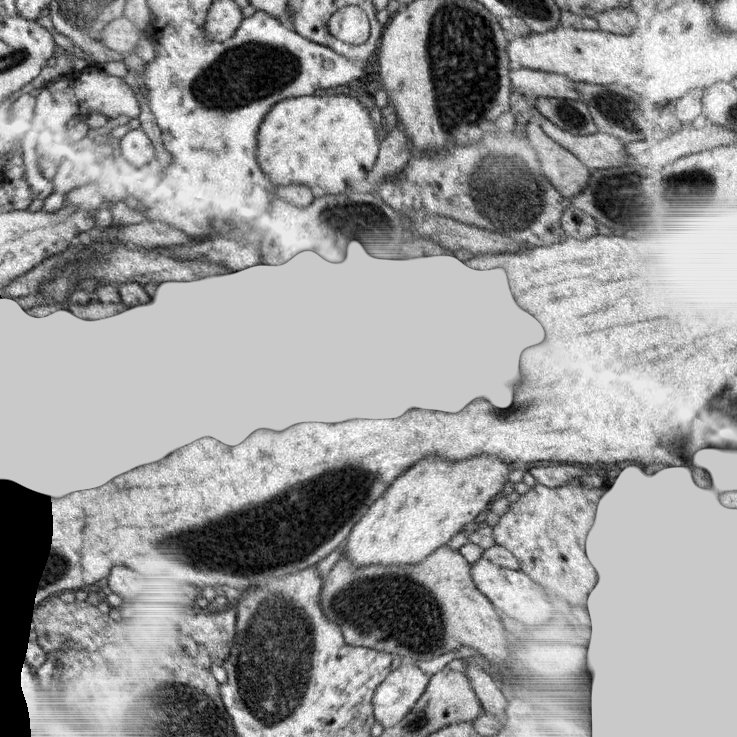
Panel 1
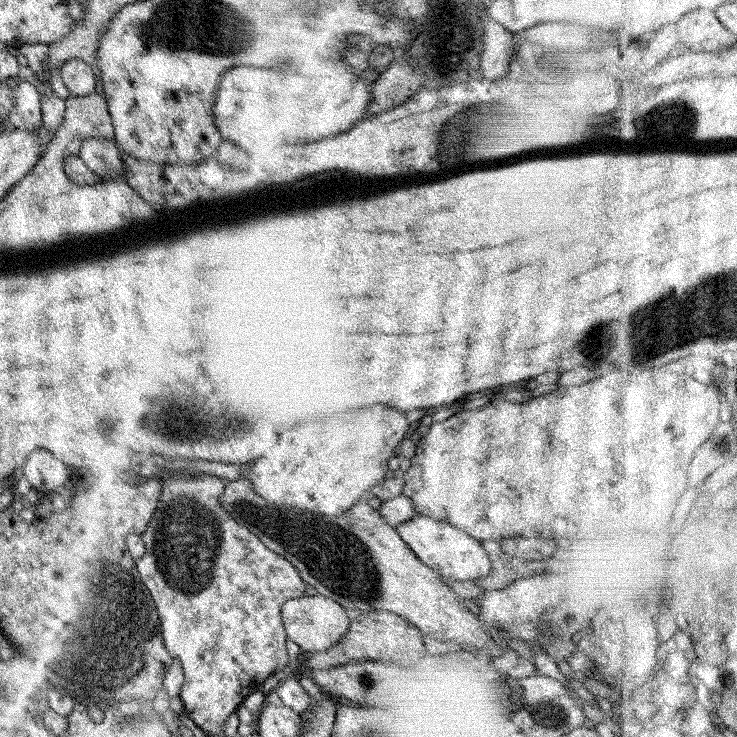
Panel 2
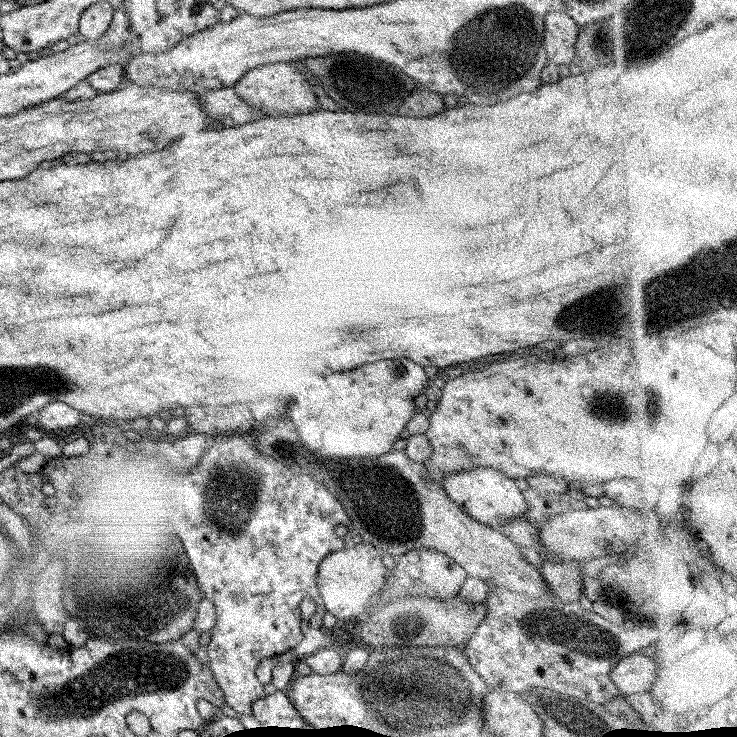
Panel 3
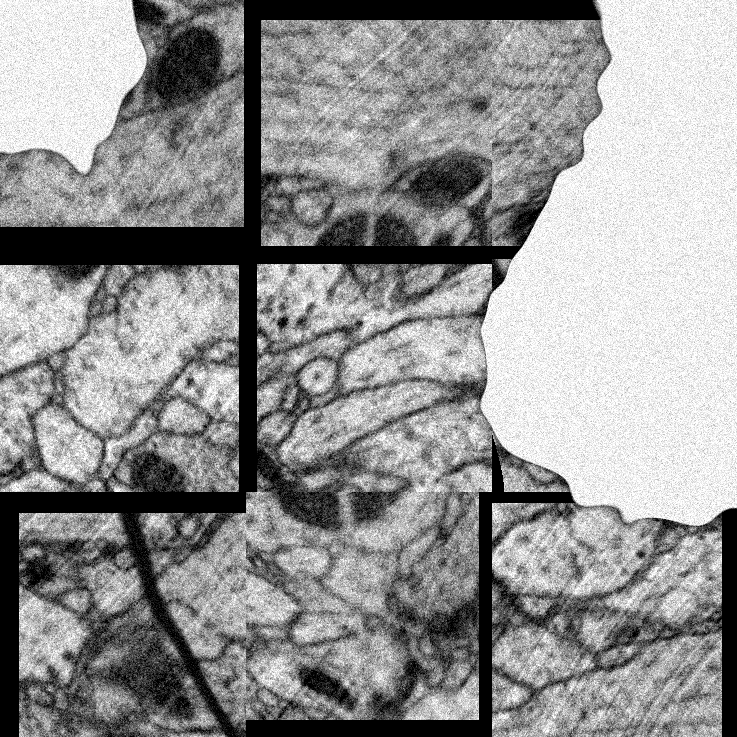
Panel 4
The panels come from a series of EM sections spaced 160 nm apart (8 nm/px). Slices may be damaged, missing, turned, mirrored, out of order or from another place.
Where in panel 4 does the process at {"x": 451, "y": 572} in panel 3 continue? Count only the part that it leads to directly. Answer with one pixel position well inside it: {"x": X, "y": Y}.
{"x": 177, "y": 416}

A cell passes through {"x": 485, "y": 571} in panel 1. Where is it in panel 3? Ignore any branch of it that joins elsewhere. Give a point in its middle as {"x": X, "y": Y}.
{"x": 488, "y": 495}

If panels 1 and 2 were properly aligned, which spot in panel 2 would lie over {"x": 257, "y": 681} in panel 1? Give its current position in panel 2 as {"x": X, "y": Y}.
{"x": 169, "y": 552}

